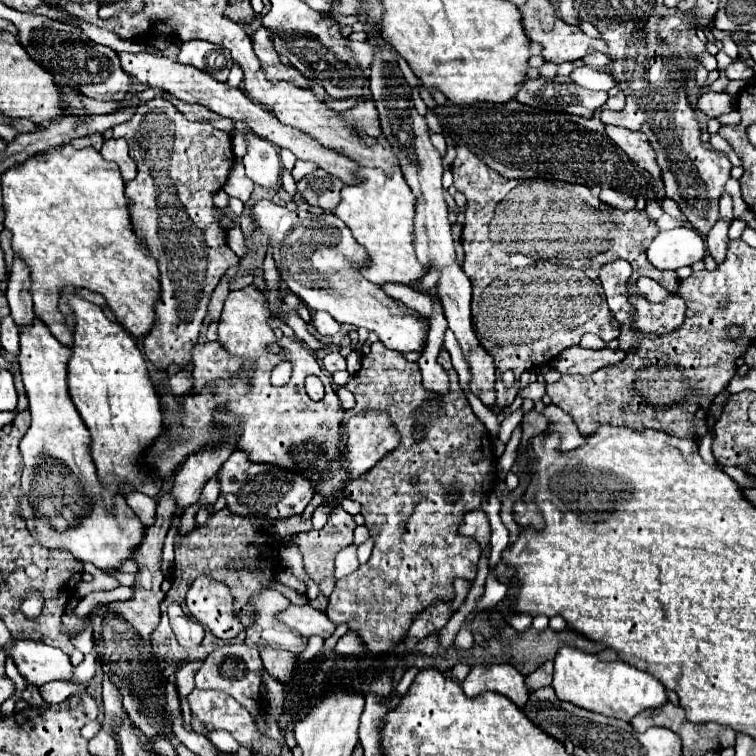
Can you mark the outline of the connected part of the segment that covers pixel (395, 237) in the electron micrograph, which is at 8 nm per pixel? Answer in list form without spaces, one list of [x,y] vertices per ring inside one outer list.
[[[398,165],[392,167],[392,175],[388,177],[382,169],[370,169],[360,167],[356,171],[356,183],[342,187],[342,201],[334,209],[334,215],[346,223],[346,227],[352,231],[354,239],[366,249],[366,267],[362,265],[360,271],[366,275],[372,283],[404,283],[410,285],[418,281],[422,275],[426,275],[426,269],[418,263],[414,249],[412,249],[412,223],[414,223],[414,195],[410,195],[410,187],[406,185]]]

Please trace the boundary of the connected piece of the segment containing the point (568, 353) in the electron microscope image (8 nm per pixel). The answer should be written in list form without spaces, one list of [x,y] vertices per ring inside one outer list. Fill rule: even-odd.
[[[572,345],[568,349],[562,349],[558,353],[558,357],[554,359],[554,369],[558,373],[580,373],[580,375],[590,375],[594,373],[598,367],[606,367],[606,365],[614,365],[620,363],[624,359],[624,351],[620,349],[602,349],[602,351],[594,351],[594,349],[582,349],[578,345]]]

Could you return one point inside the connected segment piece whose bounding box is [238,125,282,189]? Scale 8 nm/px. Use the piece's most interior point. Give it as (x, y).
(262, 162)

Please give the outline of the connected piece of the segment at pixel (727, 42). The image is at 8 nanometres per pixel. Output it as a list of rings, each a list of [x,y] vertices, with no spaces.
[[[712,29],[712,33],[714,33],[714,37],[716,37],[716,39],[720,39],[720,41],[724,43],[722,51],[724,51],[726,55],[730,55],[730,57],[732,57],[732,61],[736,61],[736,59],[738,59],[738,47],[736,47],[736,43],[728,37],[728,33],[718,31],[718,29]]]

